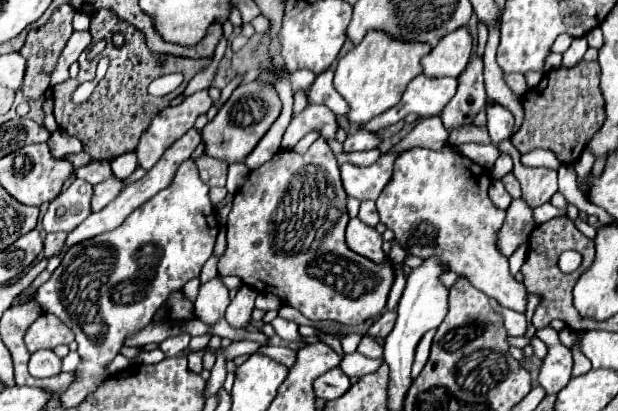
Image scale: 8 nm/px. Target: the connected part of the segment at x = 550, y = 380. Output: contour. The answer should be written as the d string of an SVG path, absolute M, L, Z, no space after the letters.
M552 326L536 330L536 336L548 346L548 354L542 360L542 366L538 372L538 382L546 390L546 394L556 394L572 378L570 376L570 372L572 372L570 350L560 344L558 332Z

